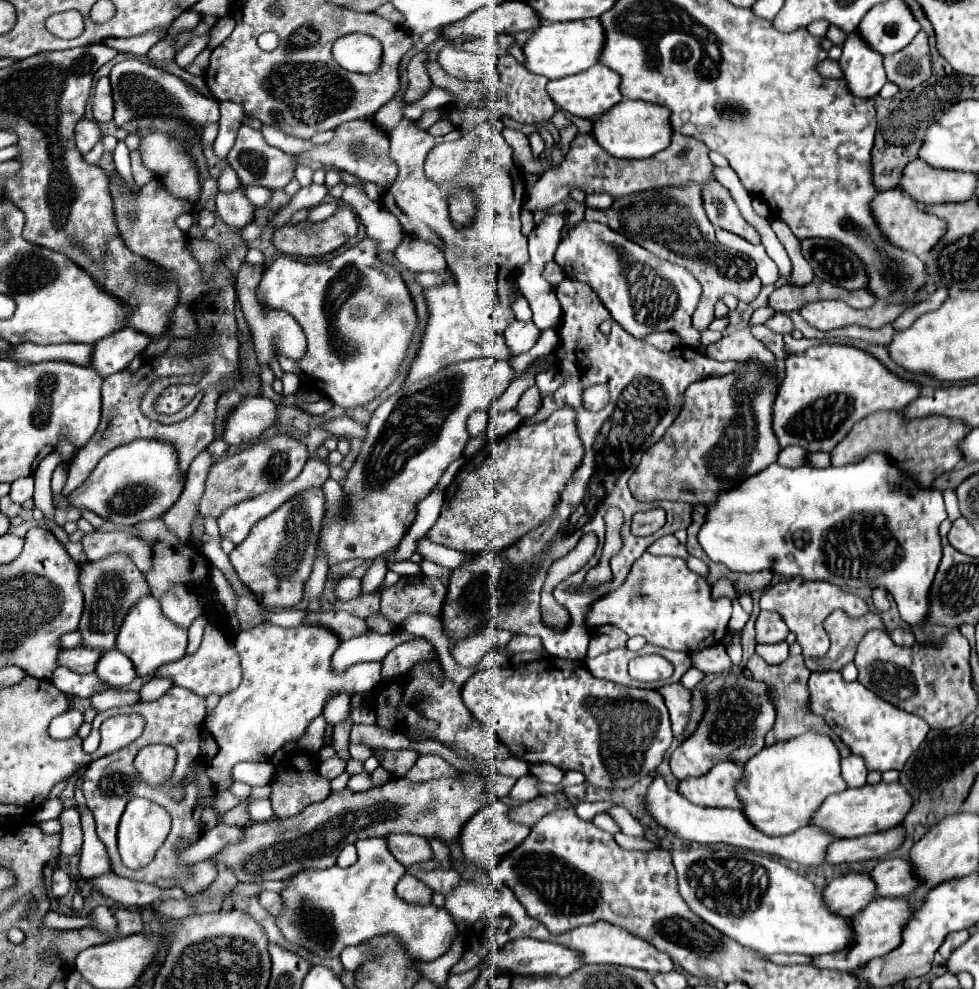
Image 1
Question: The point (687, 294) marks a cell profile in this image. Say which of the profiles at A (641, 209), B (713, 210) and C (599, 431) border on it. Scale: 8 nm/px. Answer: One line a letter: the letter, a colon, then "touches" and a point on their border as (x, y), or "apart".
A: touches (658, 257)
B: apart
C: touches (604, 306)

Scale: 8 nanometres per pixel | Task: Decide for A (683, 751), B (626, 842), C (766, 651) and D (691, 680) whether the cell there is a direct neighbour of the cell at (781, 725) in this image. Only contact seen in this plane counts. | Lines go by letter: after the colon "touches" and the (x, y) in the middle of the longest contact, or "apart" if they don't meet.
A: touches (772, 705)
B: apart
C: touches (771, 663)
D: apart

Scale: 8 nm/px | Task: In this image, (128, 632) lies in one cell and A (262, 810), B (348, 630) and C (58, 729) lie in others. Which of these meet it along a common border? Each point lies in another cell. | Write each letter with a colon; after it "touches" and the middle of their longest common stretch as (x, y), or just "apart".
A: apart
B: apart
C: apart

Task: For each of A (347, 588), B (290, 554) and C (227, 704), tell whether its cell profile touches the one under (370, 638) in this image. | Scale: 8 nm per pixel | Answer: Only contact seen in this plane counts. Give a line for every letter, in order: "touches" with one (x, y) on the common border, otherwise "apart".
A: apart
B: apart
C: touches (349, 665)

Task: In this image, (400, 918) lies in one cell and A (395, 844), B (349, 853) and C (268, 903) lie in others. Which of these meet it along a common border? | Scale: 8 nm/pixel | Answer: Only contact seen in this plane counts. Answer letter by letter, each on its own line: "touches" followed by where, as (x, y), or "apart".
A: touches (392, 853)
B: touches (354, 862)
C: touches (283, 905)

